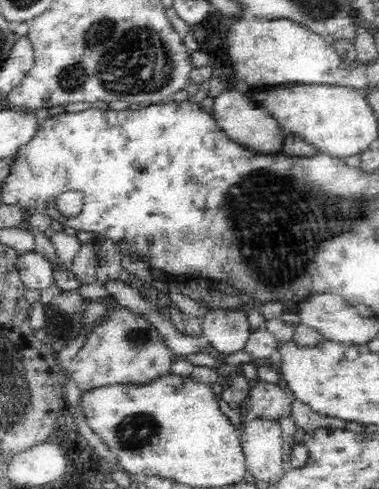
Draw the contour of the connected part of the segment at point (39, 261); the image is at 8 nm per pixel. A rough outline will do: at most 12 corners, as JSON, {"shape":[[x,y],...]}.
{"shape":[[41,252],[20,254],[26,288],[54,284],[54,266]]}

